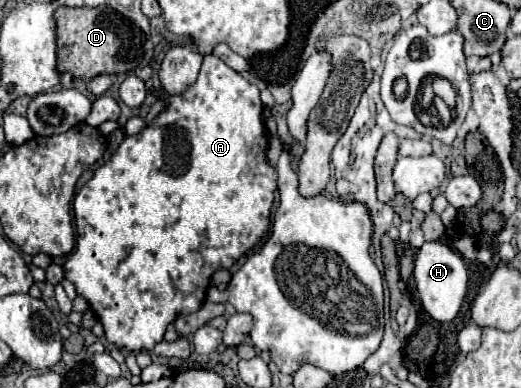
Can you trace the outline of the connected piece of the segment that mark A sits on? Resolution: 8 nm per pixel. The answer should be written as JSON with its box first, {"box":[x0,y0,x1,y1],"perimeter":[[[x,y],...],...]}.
{"box":[63,55,277,353],"perimeter":[[[207,55],[203,59],[197,81],[183,95],[167,95],[161,99],[167,103],[167,109],[139,135],[125,137],[117,153],[103,167],[99,167],[93,173],[93,177],[83,185],[83,189],[75,195],[73,209],[77,221],[77,247],[71,251],[63,265],[65,279],[69,279],[75,285],[77,295],[85,297],[85,301],[97,315],[99,323],[103,323],[105,339],[109,343],[115,343],[119,349],[131,353],[139,353],[143,349],[151,351],[155,343],[161,343],[169,323],[173,323],[179,315],[189,315],[191,311],[197,311],[203,305],[207,287],[211,283],[211,275],[217,269],[231,269],[231,265],[241,255],[245,255],[259,243],[259,239],[267,233],[271,205],[277,189],[277,171],[267,163],[267,131],[263,125],[263,103],[259,99],[259,89],[251,85],[247,79],[243,79],[229,65],[225,65],[219,57]]]}

